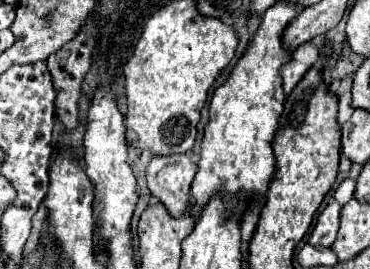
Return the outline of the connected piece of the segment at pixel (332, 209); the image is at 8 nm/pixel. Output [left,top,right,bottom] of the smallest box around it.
[308,202,340,246]

